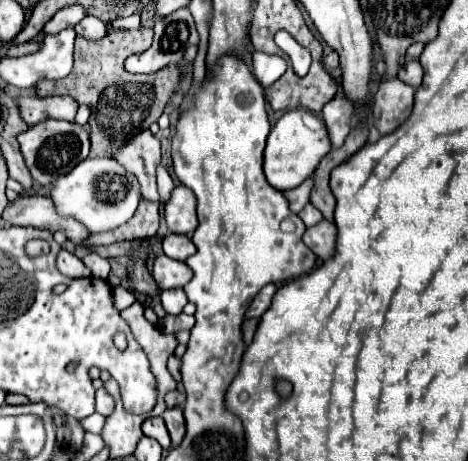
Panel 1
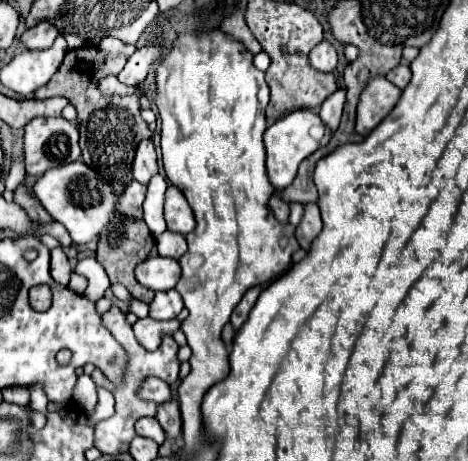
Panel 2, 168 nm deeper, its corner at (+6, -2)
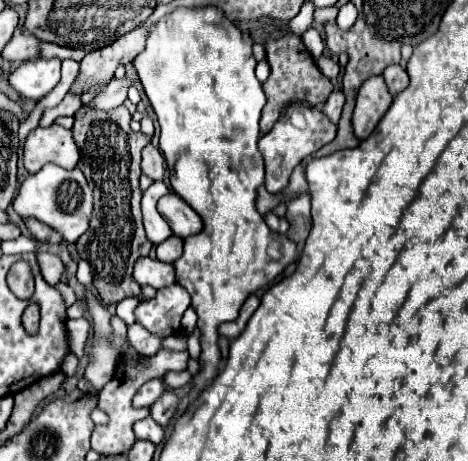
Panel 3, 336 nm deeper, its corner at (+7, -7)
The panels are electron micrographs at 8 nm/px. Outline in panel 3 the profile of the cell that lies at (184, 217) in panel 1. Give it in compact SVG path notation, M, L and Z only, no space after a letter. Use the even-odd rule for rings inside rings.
M168 192L158 200L158 212L164 216L178 238L188 238L202 228L200 216L174 192Z

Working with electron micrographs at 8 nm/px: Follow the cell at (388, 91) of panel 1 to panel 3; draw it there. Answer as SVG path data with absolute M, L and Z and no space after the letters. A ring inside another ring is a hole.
M372 76L360 86L358 96L356 96L354 116L352 116L354 134L360 140L366 140L372 134L372 130L376 128L380 118L390 108L392 100L394 100L394 96L388 92L382 76Z

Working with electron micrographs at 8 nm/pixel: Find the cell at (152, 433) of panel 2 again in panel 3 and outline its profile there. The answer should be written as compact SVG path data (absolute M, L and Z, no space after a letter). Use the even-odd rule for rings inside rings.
M144 418L134 424L134 432L138 440L150 440L154 444L160 444L164 440L164 430L160 424L156 424L152 418Z

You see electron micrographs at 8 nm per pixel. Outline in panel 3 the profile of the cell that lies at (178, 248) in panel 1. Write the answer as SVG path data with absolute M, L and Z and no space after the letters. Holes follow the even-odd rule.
M178 236L166 238L164 242L160 242L156 246L156 254L158 254L158 260L172 264L176 258L182 256L182 238L178 238Z

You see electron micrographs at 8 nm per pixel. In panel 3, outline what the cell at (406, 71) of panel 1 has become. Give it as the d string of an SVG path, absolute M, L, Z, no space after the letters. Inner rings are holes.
M388 66L382 76L384 76L384 80L386 80L388 90L390 90L392 96L396 96L398 92L402 92L408 86L408 74L400 66Z

